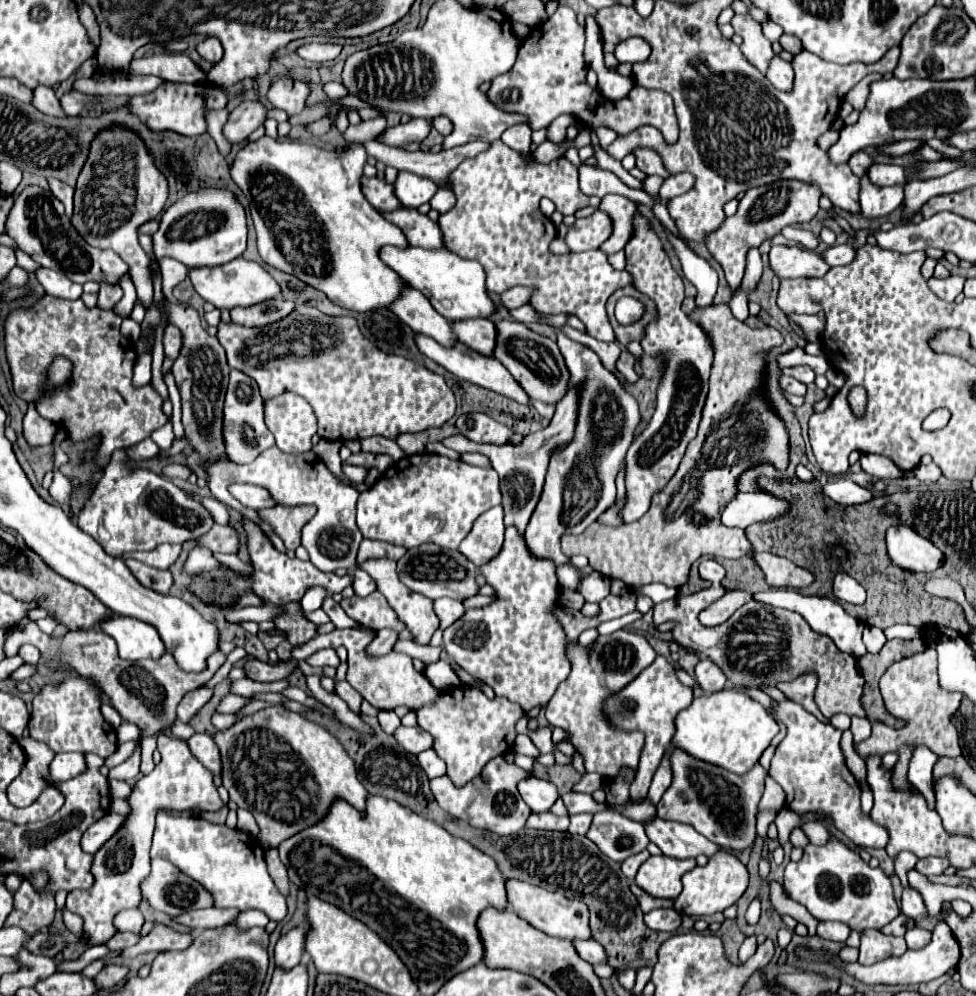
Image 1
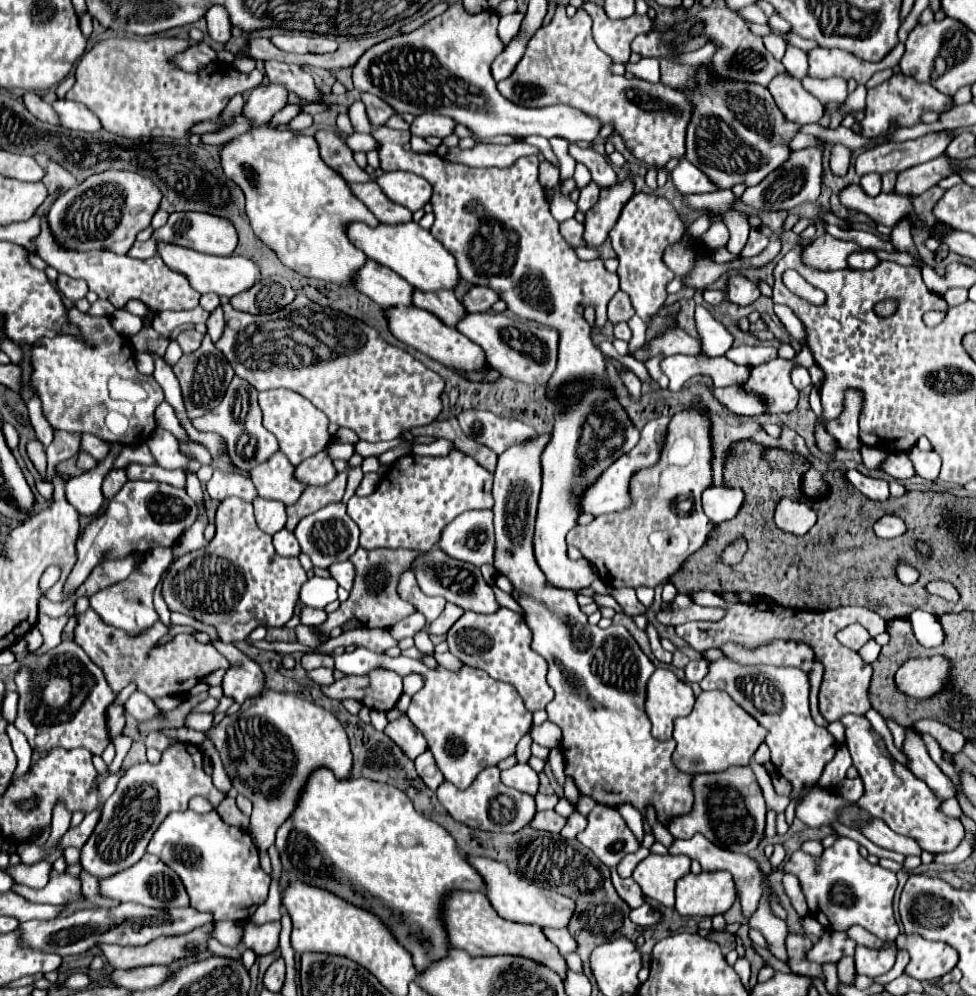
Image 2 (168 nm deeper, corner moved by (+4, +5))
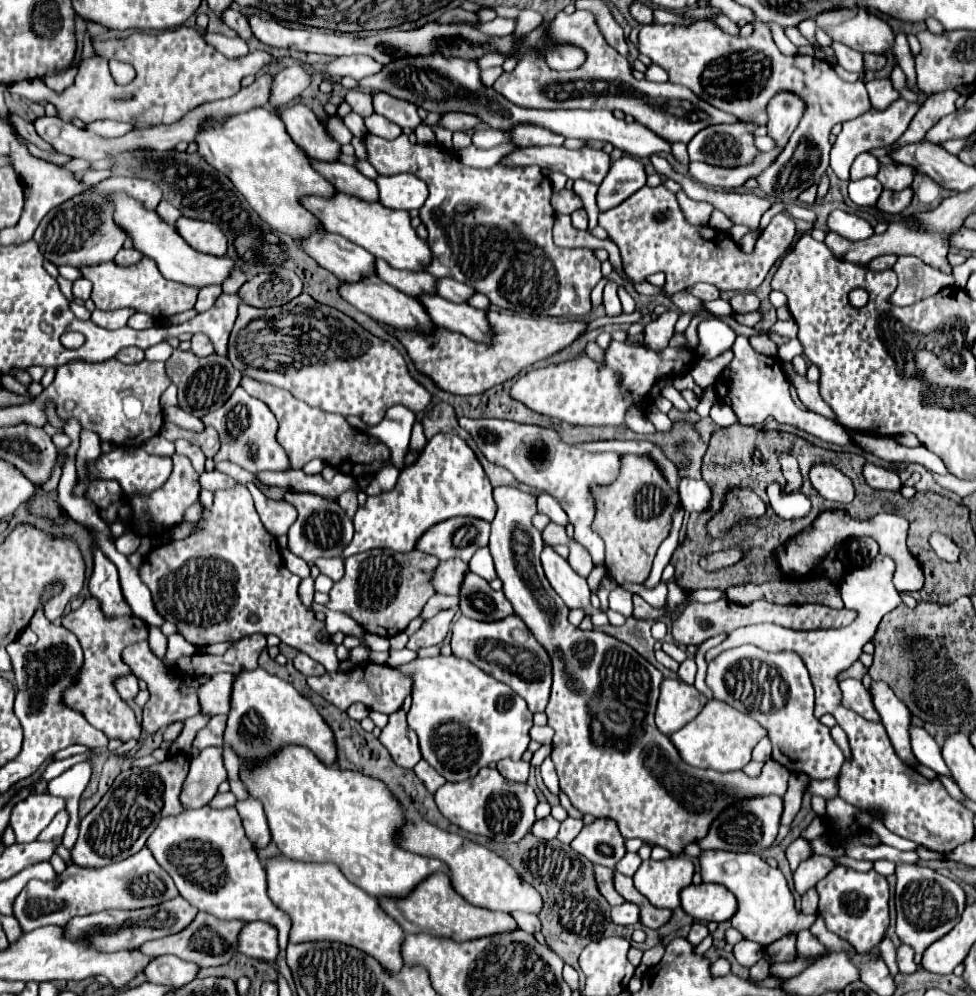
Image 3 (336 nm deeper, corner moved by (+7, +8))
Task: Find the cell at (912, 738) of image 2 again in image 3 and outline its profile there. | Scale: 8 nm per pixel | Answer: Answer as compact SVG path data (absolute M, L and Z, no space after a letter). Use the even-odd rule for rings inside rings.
M872 683L872 703L876 711L882 717L882 725L888 731L888 737L894 745L896 755L908 765L916 767L918 759L914 757L912 745L910 745L910 727L912 727L912 715L906 705L900 703L900 699L886 687L886 683Z

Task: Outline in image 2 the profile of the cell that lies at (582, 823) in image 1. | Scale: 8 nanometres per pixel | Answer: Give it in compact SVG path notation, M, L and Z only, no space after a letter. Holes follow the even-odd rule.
M573 812L569 818L567 818L567 824L565 828L561 830L561 836L563 838L575 838L579 832L583 832L587 826L587 818L579 812Z

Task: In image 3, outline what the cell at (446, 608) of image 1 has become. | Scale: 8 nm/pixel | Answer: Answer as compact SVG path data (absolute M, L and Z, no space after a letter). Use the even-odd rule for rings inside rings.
M444 609L438 615L434 615L432 619L424 621L424 625L410 637L406 647L412 649L412 651L418 651L420 647L440 645L444 641L444 637L448 635L448 631L450 631L454 615L456 615L454 609Z

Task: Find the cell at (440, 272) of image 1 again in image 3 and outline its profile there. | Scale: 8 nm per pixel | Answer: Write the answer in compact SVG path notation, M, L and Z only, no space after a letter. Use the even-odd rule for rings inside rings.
M336 193L330 199L322 197L306 197L302 199L304 207L312 211L324 225L326 231L338 233L352 243L358 243L360 247L366 247L374 257L384 259L394 269L406 269L406 271L426 271L426 267L432 263L432 251L426 239L420 239L410 223L408 211L394 211L388 207L382 207L380 203L366 203L360 199L354 199L352 195Z

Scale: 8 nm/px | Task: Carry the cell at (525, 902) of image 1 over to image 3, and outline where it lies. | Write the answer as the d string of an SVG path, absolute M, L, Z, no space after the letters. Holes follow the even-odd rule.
M408 821L402 831L400 843L412 853L436 857L444 861L450 867L450 879L454 889L472 905L478 905L490 911L502 911L502 913L526 911L534 915L540 915L544 907L542 895L538 895L538 891L530 883L518 879L516 871L500 855L486 849L484 845L478 845L470 839L464 839L448 831L442 831L426 821Z

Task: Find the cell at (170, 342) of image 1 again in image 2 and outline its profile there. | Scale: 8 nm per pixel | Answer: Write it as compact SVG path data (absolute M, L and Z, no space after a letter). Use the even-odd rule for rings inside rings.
M187 330L187 332L181 332L181 334L177 336L177 342L179 342L179 346L183 348L185 354L191 354L193 350L197 350L197 348L201 346L203 334L199 334L197 330ZM193 336L195 336L195 338L193 338Z

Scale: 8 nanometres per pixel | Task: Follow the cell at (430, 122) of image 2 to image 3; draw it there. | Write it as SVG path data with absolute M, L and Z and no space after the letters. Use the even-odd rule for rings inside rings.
M444 113L438 121L438 127L450 129L450 131L466 131L480 125L478 119L474 119L474 115L466 115L466 113Z

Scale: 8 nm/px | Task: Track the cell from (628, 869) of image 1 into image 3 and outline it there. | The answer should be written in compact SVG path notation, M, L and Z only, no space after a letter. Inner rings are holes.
M626 853L626 855L616 863L616 871L622 873L622 875L632 877L632 875L636 873L636 869L640 867L640 863L642 863L642 859L640 859L638 853Z

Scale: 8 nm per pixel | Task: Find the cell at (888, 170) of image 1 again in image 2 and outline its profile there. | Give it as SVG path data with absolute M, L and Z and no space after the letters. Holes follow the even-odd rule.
M867 174L861 178L861 188L865 190L865 194L869 196L877 196L881 194L881 176L879 174Z

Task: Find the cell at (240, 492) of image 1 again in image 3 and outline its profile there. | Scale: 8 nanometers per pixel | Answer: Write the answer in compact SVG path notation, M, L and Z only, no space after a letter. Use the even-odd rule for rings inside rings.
M204 471L202 475L200 475L200 485L202 485L202 489L208 489L208 491L220 491L220 489L232 489L232 487L236 487L238 485L238 481L234 479L234 477L230 477L230 475L226 475L226 473L220 473L220 471Z

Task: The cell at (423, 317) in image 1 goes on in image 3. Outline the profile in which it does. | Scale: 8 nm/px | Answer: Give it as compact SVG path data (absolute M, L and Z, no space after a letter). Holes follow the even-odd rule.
M312 235L306 243L302 243L302 247L320 263L320 267L334 273L340 283L356 283L376 275L374 255L340 235Z

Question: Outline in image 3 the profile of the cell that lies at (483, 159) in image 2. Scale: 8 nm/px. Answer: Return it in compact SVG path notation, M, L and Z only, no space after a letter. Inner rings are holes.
M518 147L506 157L500 159L506 167L520 165L540 165L550 171L560 171L570 179L586 179L596 185L602 183L610 169L610 155L602 149L582 147L578 151L570 151L566 147Z

